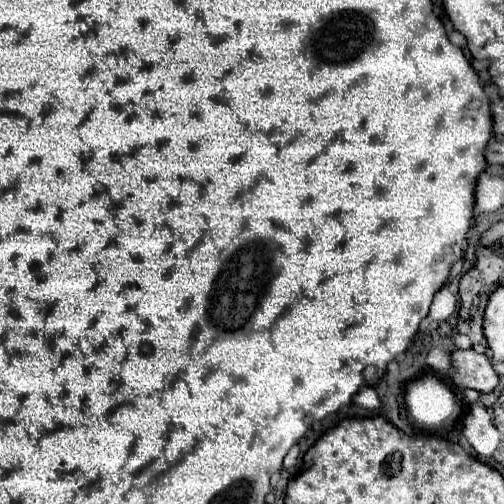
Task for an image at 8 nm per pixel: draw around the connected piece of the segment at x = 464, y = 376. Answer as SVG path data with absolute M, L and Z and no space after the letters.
M474 348L452 352L452 370L448 376L456 386L478 392L492 392L498 386L498 374L488 356L474 352Z

